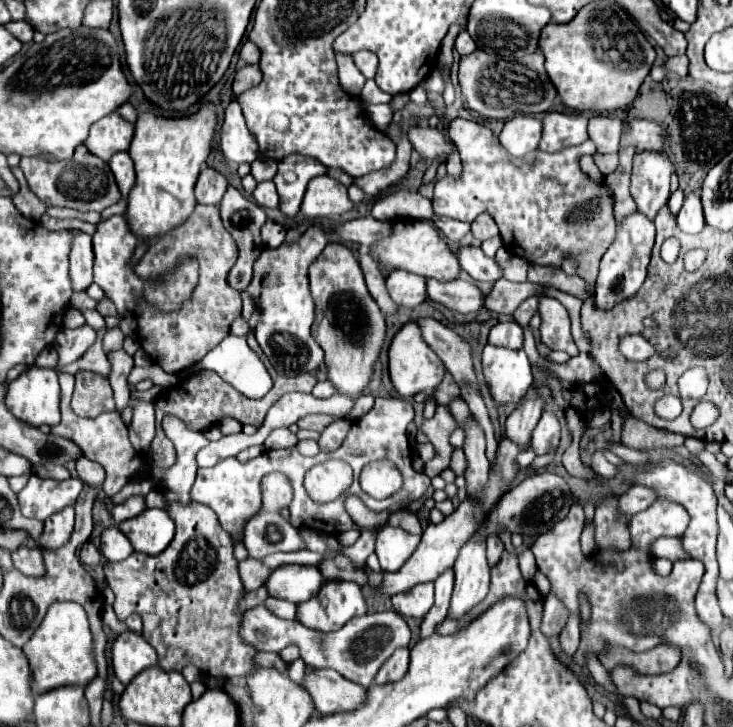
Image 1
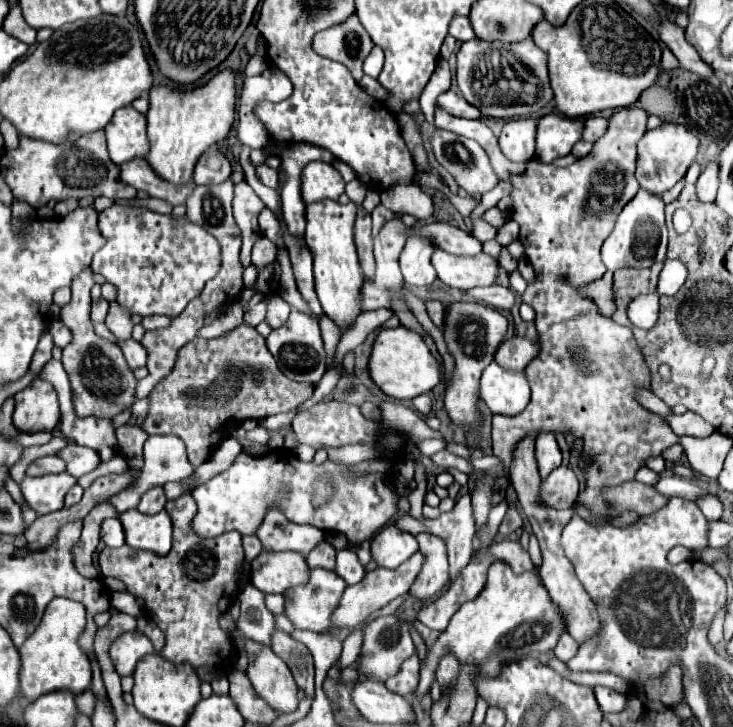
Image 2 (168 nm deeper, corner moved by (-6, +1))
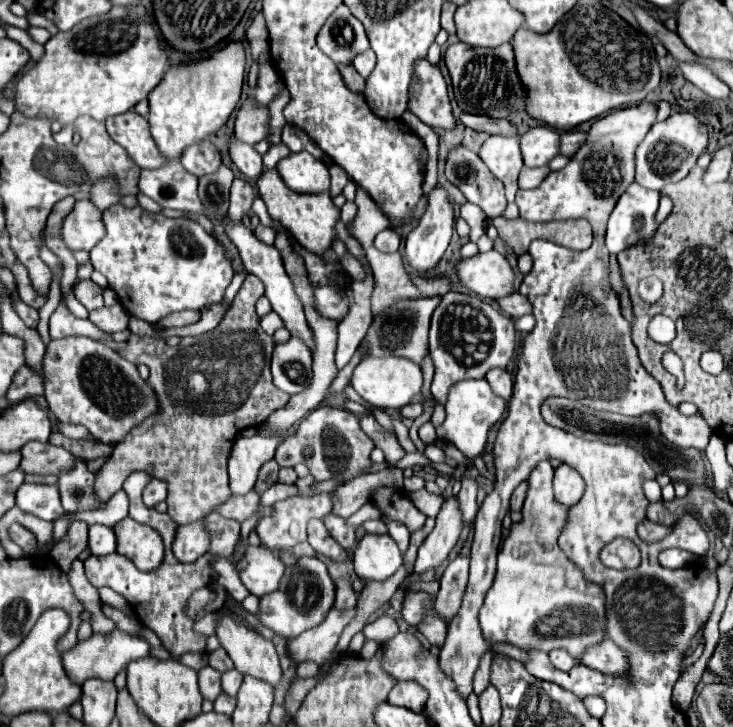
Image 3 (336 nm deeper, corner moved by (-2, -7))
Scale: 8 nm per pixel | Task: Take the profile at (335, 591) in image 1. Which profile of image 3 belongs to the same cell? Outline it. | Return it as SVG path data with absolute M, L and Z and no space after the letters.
M302 556L296 564L288 566L276 592L260 598L258 620L282 638L296 638L300 632L320 624L334 604L334 582L328 574L326 564L316 556Z

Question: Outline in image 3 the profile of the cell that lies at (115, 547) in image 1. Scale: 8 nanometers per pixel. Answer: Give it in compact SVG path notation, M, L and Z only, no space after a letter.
M102 524L90 526L88 528L88 550L94 556L112 554L116 550L116 536L114 536L112 528L102 526Z

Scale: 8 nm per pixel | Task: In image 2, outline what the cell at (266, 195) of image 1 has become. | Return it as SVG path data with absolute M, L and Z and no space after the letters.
M262 164L262 166L256 168L256 176L258 176L258 180L260 180L264 186L278 190L278 172L276 172L276 170L272 170L272 168L268 168L266 164Z

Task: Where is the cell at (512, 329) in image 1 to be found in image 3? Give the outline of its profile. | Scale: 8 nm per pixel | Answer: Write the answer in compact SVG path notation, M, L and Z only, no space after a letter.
M494 368L492 372L488 372L486 380L496 396L500 396L502 400L510 400L512 396L512 374L510 372Z

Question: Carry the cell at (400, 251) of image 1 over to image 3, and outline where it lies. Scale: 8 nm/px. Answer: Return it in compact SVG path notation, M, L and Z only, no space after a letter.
M496 250L460 260L458 276L468 292L480 298L496 300L516 292L514 268L506 260L506 256Z

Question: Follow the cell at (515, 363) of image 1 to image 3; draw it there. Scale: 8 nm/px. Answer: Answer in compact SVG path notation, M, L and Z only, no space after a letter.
M484 378L482 380L460 380L448 392L448 400L444 404L446 418L436 428L436 434L438 434L438 438L454 444L468 460L472 460L482 454L482 450L486 446L486 434L488 434L490 426L494 426L500 420L504 406L506 406L506 402L496 398L496 394L492 392L492 388L488 386L488 382Z

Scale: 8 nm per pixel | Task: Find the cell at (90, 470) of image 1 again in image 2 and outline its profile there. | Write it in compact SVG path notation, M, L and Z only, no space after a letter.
M68 444L58 456L66 462L66 472L76 478L80 478L100 466L100 456L96 456L96 452L92 448L84 448L78 444Z

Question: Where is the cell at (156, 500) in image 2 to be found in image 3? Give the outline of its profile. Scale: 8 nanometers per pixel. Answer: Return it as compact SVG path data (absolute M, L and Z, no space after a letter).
M152 478L152 480L146 484L144 492L142 492L144 504L146 504L148 508L154 508L154 504L166 500L166 490L168 490L166 482L160 482L158 478Z

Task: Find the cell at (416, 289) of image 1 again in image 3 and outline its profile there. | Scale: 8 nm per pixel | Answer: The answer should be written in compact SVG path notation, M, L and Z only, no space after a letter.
M436 186L424 198L426 198L426 208L424 208L416 228L408 234L408 240L406 240L406 260L414 272L428 272L430 268L434 268L438 264L438 260L442 258L442 254L446 252L446 248L450 244L450 236L454 232L454 220L456 220L452 202L444 188Z

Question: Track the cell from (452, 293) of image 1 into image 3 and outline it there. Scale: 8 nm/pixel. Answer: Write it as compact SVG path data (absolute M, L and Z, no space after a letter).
M512 294L512 296L506 296L506 300L498 300L500 302L500 308L504 314L512 314L512 316L524 316L524 314L530 314L532 312L532 304L528 300L524 300L522 294Z

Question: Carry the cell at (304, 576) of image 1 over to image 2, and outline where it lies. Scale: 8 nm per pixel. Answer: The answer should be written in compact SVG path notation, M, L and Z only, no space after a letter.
M262 552L252 560L250 582L264 594L284 594L288 588L306 584L310 570L298 552Z

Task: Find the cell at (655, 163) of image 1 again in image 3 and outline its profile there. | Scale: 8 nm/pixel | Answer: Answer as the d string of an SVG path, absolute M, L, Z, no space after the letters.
M672 112L666 120L656 122L650 128L650 132L646 134L644 142L638 146L638 150L636 150L636 182L650 190L662 190L662 186L682 180L696 166L696 160L706 150L706 146L708 146L708 126L690 112Z

